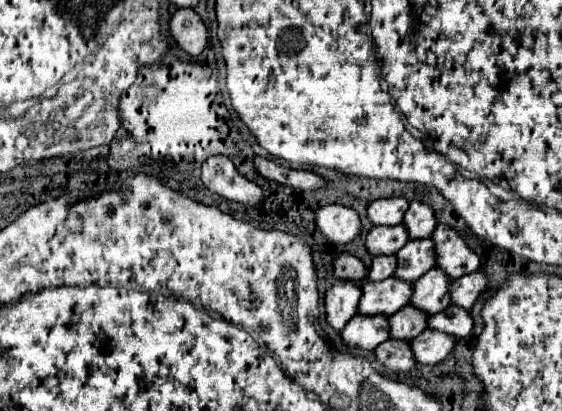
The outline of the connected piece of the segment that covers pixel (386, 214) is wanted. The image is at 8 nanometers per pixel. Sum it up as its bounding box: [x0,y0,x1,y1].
[368,198,408,226]

